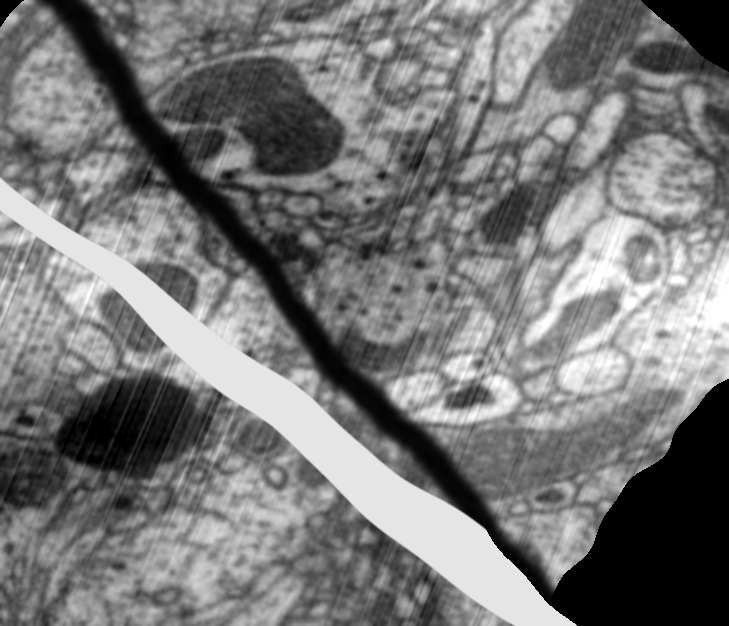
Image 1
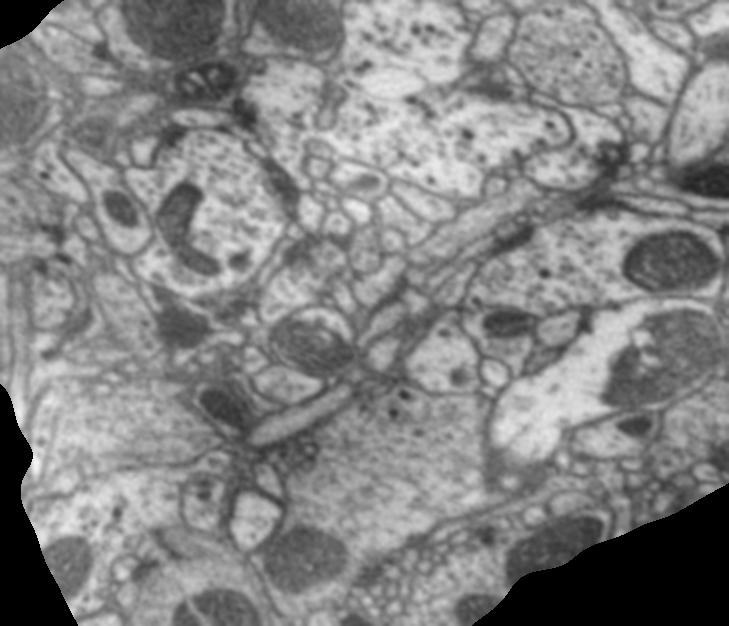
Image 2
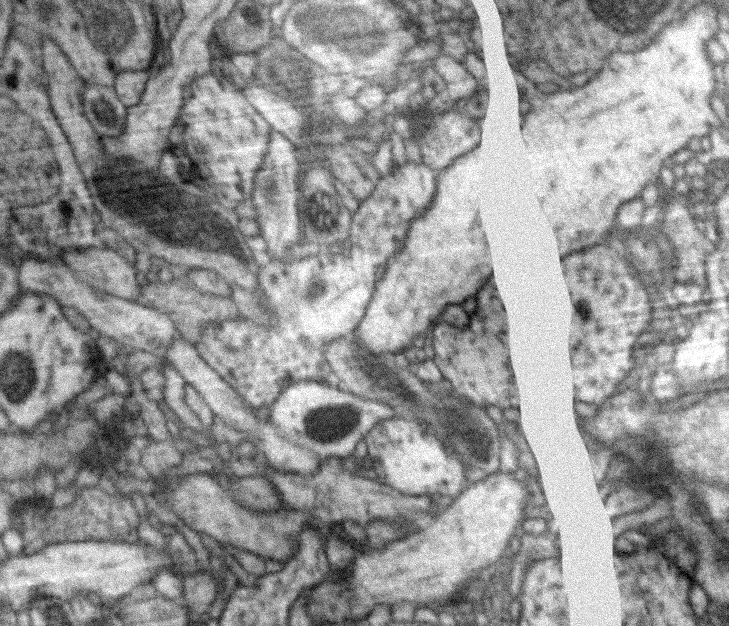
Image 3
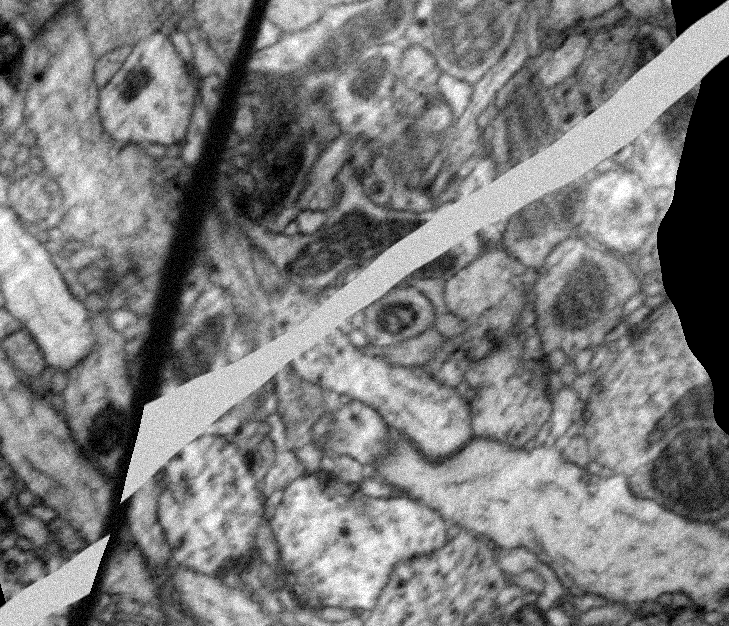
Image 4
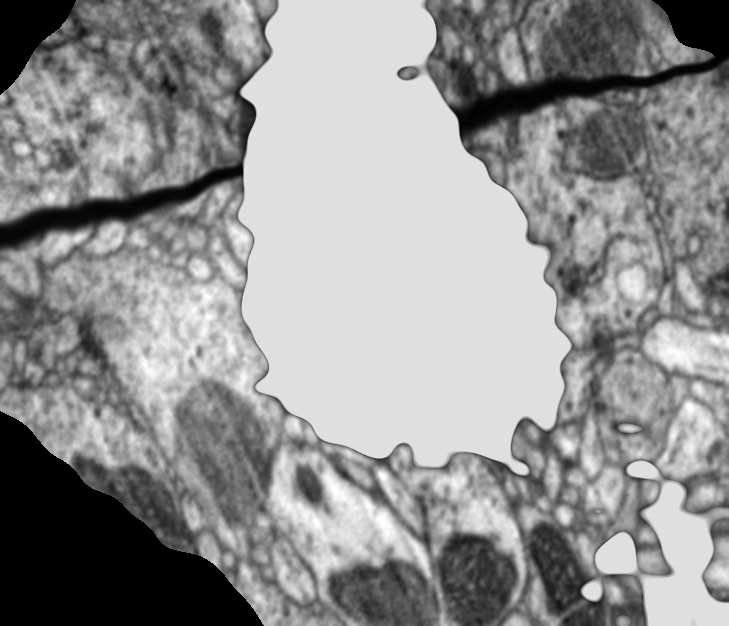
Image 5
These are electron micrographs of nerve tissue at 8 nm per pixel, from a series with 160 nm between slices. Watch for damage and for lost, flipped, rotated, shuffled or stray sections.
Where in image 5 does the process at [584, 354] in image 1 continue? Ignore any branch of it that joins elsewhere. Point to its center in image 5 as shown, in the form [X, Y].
[293, 577]

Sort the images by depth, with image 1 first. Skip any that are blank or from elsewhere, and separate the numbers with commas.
1, 5, 2, 4, 3

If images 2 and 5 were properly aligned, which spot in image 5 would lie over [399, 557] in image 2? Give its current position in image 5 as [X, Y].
[104, 368]

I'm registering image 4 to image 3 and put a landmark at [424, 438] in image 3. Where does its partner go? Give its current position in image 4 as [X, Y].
[210, 499]

